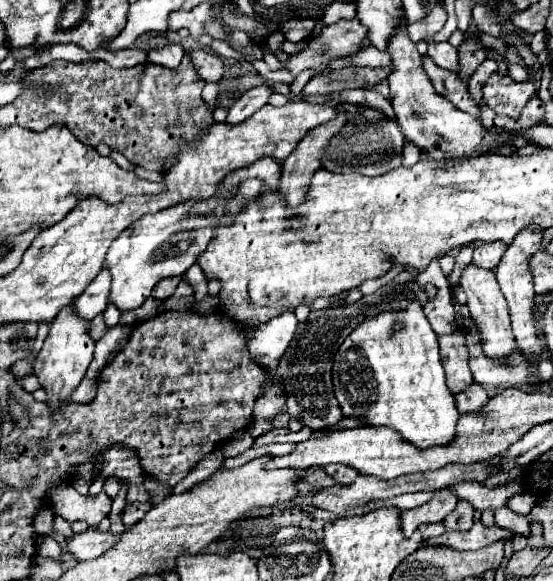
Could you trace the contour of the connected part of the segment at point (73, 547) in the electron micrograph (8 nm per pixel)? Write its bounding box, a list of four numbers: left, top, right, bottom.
[66,529,118,561]

